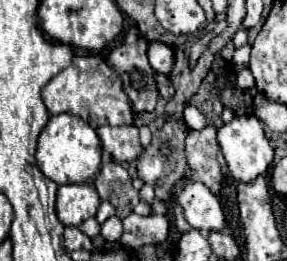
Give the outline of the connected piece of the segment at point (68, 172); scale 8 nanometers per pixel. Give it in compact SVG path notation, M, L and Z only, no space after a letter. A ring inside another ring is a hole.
M68 113L50 117L48 125L42 129L38 137L38 151L36 151L38 169L56 185L84 183L90 177L94 177L100 171L100 155L102 155L102 145L96 131L80 117Z

